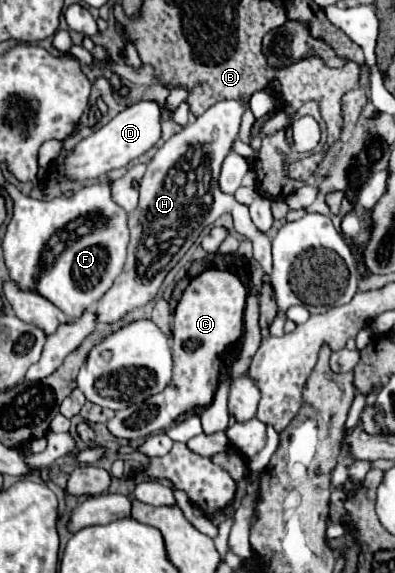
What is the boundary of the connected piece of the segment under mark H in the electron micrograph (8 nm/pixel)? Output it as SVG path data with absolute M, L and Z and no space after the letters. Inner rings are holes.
M222 100L210 106L202 116L198 116L196 122L184 126L182 132L172 136L156 152L142 180L140 204L128 218L130 244L124 272L116 278L114 286L96 304L96 322L114 324L122 320L128 312L144 308L150 300L154 300L166 274L196 242L204 226L210 226L218 216L226 212L230 212L234 218L234 230L252 240L254 258L260 262L262 270L270 274L270 238L252 224L248 206L236 202L230 194L222 194L218 188L220 164L230 152L234 138L238 136L242 114L242 100Z

